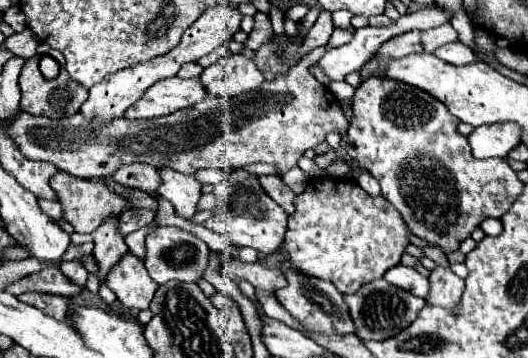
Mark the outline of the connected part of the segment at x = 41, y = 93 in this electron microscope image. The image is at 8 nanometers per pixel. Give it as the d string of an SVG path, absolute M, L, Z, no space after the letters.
M41 56L29 58L21 70L21 76L19 76L21 108L27 110L29 114L37 114L37 116L41 114L41 116L49 116L49 118L63 118L63 116L77 114L81 104L87 100L87 90L69 78L63 64L61 64L61 74L55 80L45 80L39 72L39 60L41 60Z

